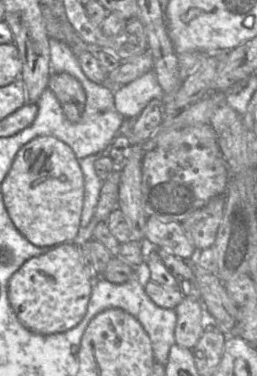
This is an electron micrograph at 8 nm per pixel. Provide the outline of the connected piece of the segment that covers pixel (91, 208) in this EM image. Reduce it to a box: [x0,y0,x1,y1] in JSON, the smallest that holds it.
[79,141,113,227]

